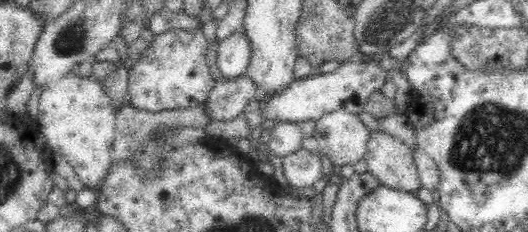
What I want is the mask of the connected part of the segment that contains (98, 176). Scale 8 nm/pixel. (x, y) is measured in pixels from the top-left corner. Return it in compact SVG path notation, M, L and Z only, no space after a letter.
M69 73L65 78L61 78L59 80L53 80L46 85L40 95L40 103L38 105L38 117L35 120L38 125L38 130L41 132L41 135L46 139L47 145L51 148L51 151L55 155L59 155L63 159L65 159L71 168L77 173L77 178L79 178L80 182L89 188L97 188L99 184L102 182L103 178L105 178L107 172L109 172L109 168L115 166L115 164L119 164L119 161L112 163L116 158L116 153L114 152L113 142L115 139L115 123L116 123L116 114L115 109L111 107L111 101L109 101L109 97L107 97L107 93L102 88L102 84L89 78L79 78L77 74Z

